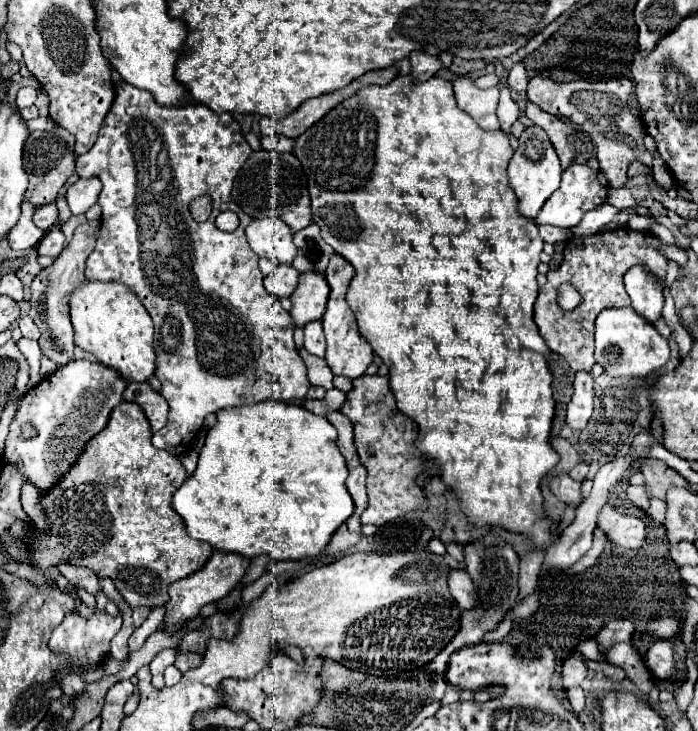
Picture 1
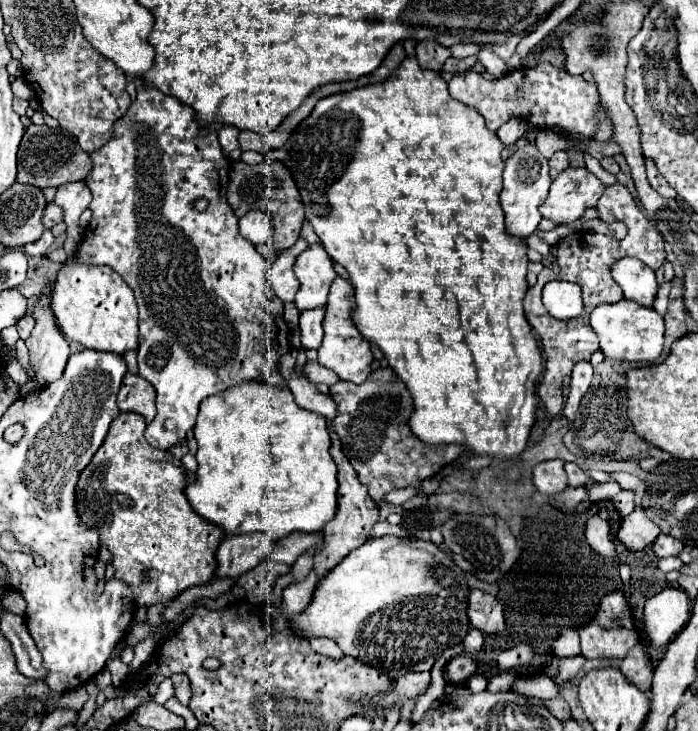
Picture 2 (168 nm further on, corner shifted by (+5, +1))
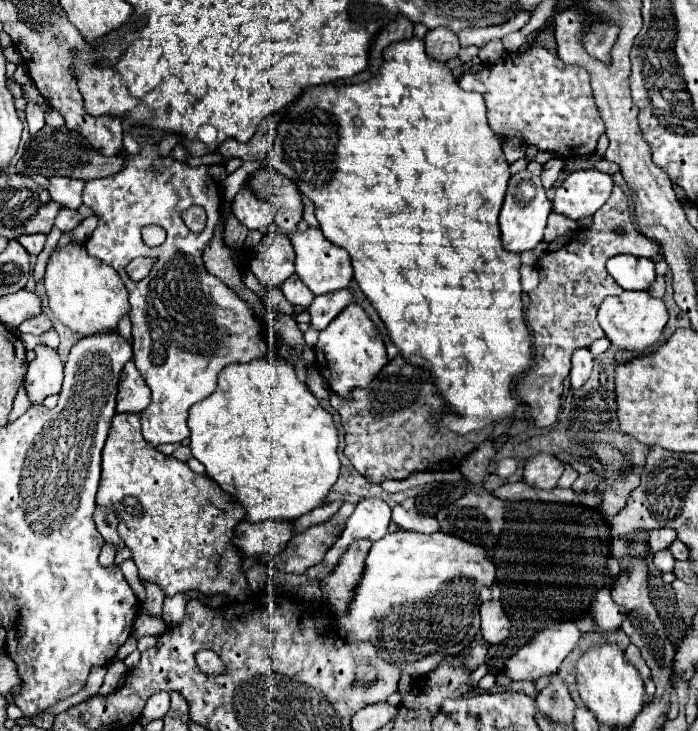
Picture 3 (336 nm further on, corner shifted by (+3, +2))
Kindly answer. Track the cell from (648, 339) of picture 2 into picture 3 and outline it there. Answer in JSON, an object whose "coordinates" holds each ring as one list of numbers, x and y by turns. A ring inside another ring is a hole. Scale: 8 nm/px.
{"coordinates":[[623,292,619,296,605,298,599,306,597,320,609,338,609,342,621,350,645,350,659,342,663,328,667,324,665,302,653,298,649,292]]}

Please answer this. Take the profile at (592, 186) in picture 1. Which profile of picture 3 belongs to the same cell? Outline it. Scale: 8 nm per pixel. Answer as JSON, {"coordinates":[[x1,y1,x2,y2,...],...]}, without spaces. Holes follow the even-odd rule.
{"coordinates":[[595,168,575,170,555,190,553,212,571,220,593,216,603,206,603,202,607,202,611,188,613,180,609,174]]}

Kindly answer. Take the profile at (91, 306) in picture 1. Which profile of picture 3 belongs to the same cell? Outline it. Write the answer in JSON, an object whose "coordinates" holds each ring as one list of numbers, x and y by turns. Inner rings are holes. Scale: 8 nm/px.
{"coordinates":[[67,244,51,254,45,270,45,288,53,316,81,336,117,332,121,318,131,312,127,288,119,274,99,258,91,258,81,244]]}

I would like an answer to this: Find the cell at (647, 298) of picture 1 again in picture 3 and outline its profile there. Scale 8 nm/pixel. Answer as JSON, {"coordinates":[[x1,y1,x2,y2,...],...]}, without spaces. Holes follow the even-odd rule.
{"coordinates":[[631,254,613,256,607,262,607,272,623,290,649,290,655,282,655,262]]}

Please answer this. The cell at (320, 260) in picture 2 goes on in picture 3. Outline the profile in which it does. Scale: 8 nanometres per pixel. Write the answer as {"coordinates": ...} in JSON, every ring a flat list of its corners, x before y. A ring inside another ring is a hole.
{"coordinates":[[309,228,307,232,295,232,291,236,293,248,295,248,295,272,297,276,303,280,303,284,307,284,307,288,319,296,319,294,327,294,327,292,335,292,339,288,347,288,353,280,353,268,351,268,351,260,349,254,331,244,319,228]]}

